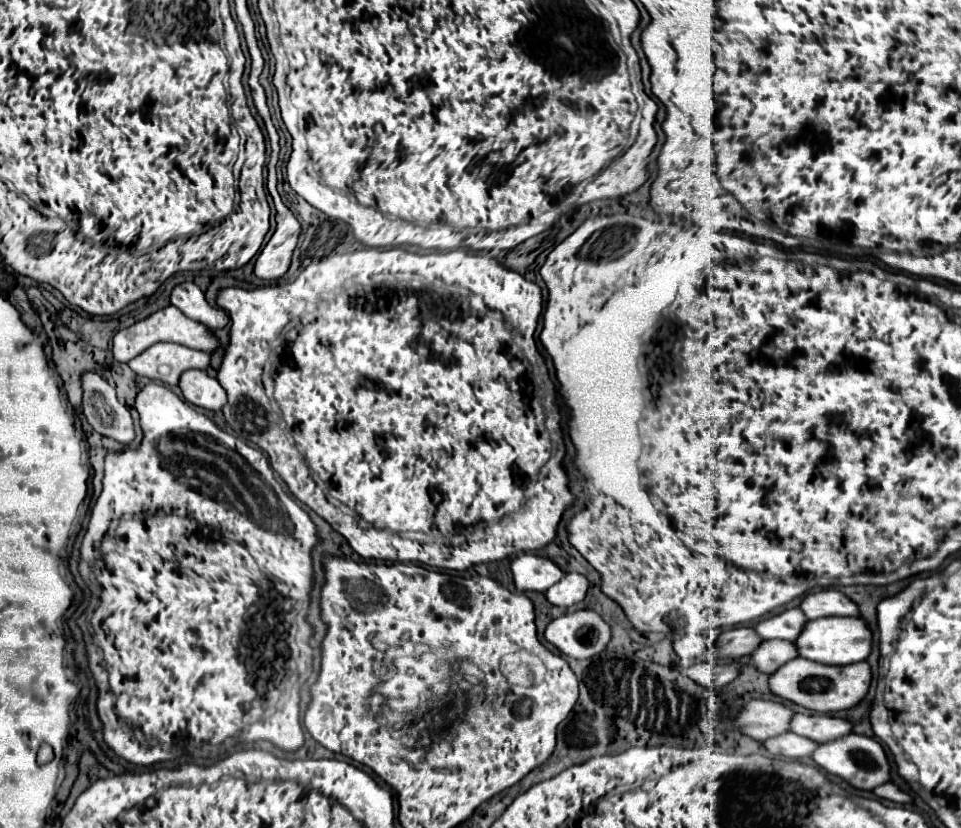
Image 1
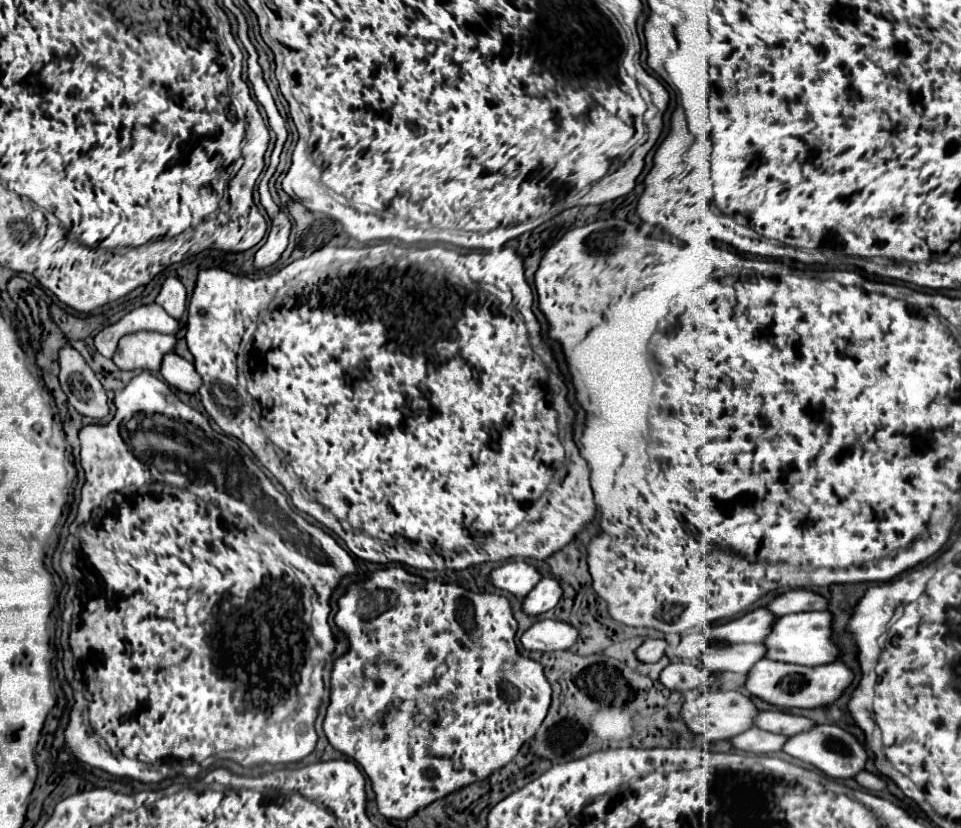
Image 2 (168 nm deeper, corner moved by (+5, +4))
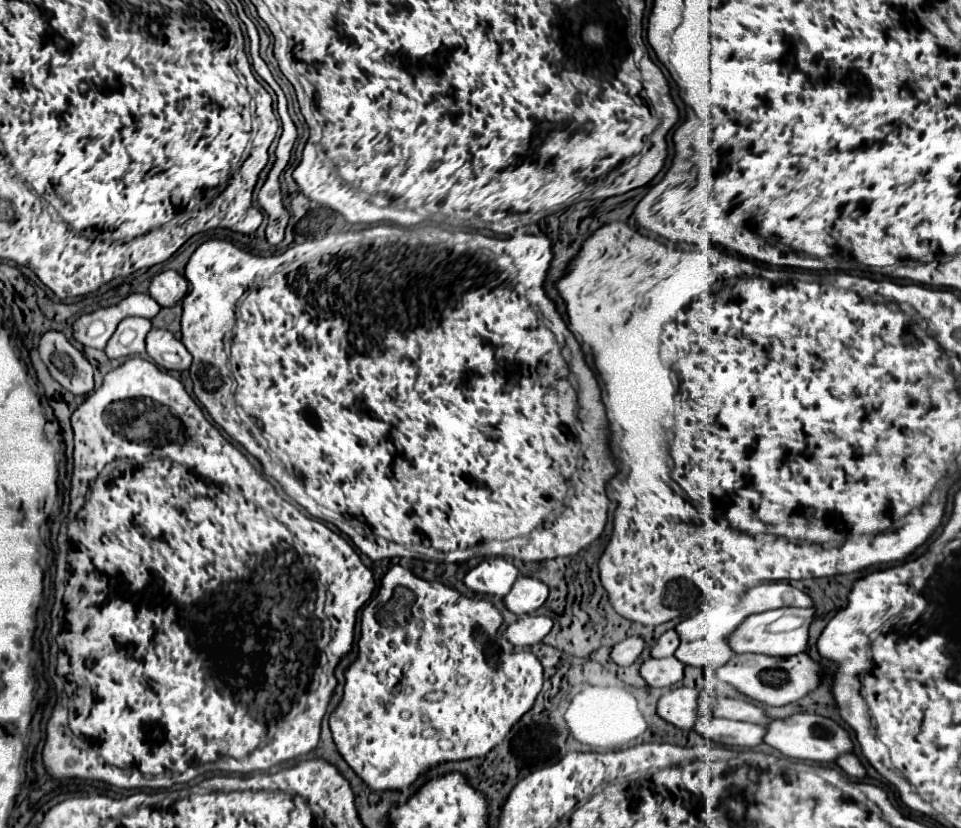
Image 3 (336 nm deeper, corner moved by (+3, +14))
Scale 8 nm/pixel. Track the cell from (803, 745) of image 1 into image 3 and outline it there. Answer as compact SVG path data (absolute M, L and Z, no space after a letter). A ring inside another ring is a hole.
M698 718L696 732L700 732L704 738L726 744L726 746L740 746L740 748L754 748L764 742L766 728L750 722L738 722L738 720L726 720L726 718Z

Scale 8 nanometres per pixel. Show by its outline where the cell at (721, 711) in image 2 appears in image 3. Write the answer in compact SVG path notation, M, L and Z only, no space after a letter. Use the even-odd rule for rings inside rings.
M680 686L664 694L658 702L658 714L680 730L692 730L696 724L698 700L692 700L692 688ZM694 718L694 720L692 720Z

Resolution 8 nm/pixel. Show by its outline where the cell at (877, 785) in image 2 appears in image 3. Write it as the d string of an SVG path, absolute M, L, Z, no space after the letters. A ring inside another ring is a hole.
M844 754L844 756L840 756L840 758L836 760L836 764L838 764L848 776L852 776L852 778L858 778L858 780L866 778L866 768L862 766L862 762L858 760L856 754Z

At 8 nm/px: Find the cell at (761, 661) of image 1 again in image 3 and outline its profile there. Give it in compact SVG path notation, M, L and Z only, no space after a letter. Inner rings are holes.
M694 640L682 644L674 656L690 666L720 668L730 656L736 656L736 652L730 648L728 640Z

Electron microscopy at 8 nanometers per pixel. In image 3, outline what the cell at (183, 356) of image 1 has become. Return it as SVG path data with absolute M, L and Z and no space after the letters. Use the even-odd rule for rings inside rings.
M126 318L118 324L116 332L106 344L108 358L124 358L146 354L146 334L152 330L152 322L146 318Z

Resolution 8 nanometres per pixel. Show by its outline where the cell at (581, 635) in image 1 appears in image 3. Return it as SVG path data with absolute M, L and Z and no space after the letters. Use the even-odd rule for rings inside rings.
M524 616L508 630L504 636L514 646L532 646L536 642L542 642L542 638L552 630L552 620L548 616Z

